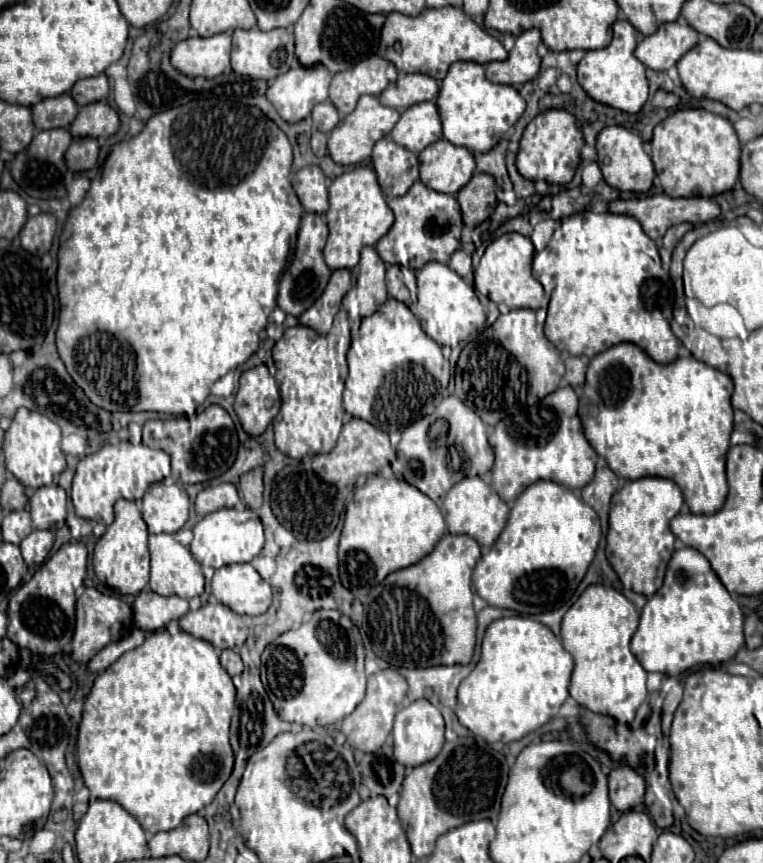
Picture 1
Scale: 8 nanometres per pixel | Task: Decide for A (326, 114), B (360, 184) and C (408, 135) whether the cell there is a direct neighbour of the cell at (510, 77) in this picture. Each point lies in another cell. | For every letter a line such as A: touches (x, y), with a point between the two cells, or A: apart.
A: apart
B: apart
C: apart

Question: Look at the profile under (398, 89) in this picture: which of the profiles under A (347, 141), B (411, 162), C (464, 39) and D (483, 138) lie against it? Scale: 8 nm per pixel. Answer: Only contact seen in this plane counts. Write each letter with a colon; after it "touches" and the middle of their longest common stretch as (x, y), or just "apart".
A: touches (388, 106)
B: apart
C: touches (420, 72)
D: touches (438, 91)

